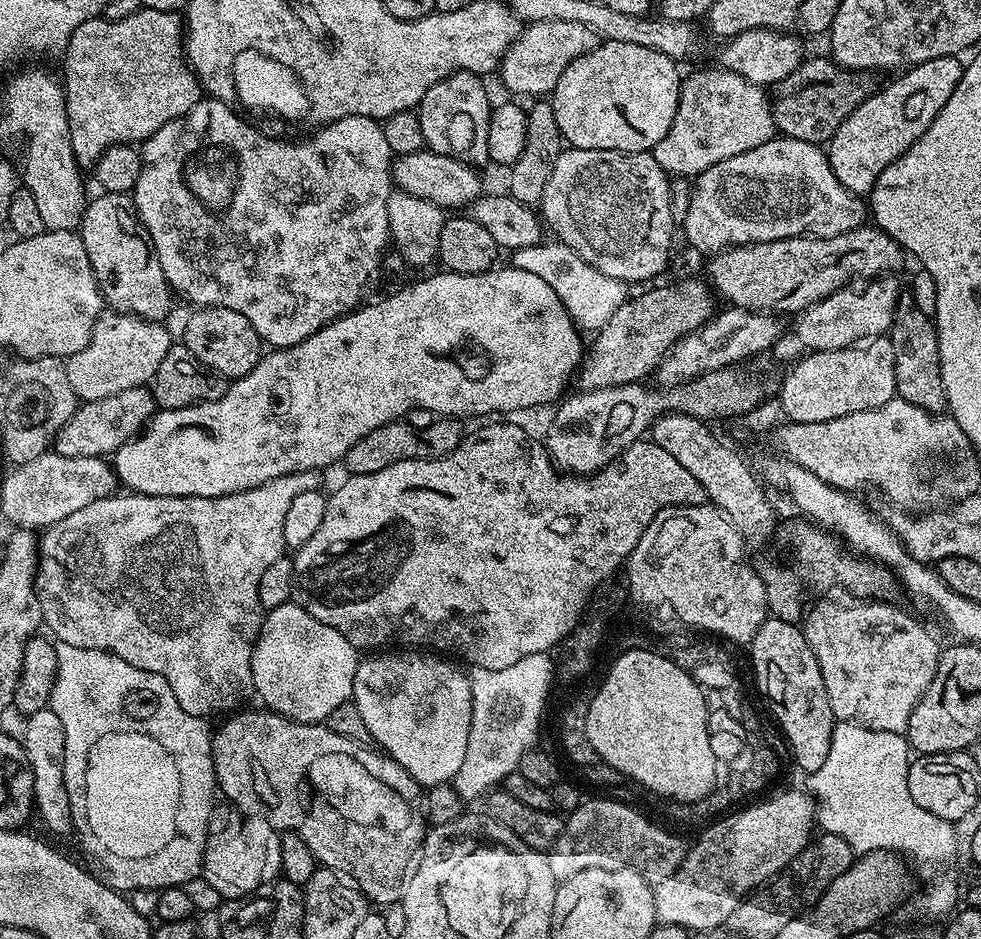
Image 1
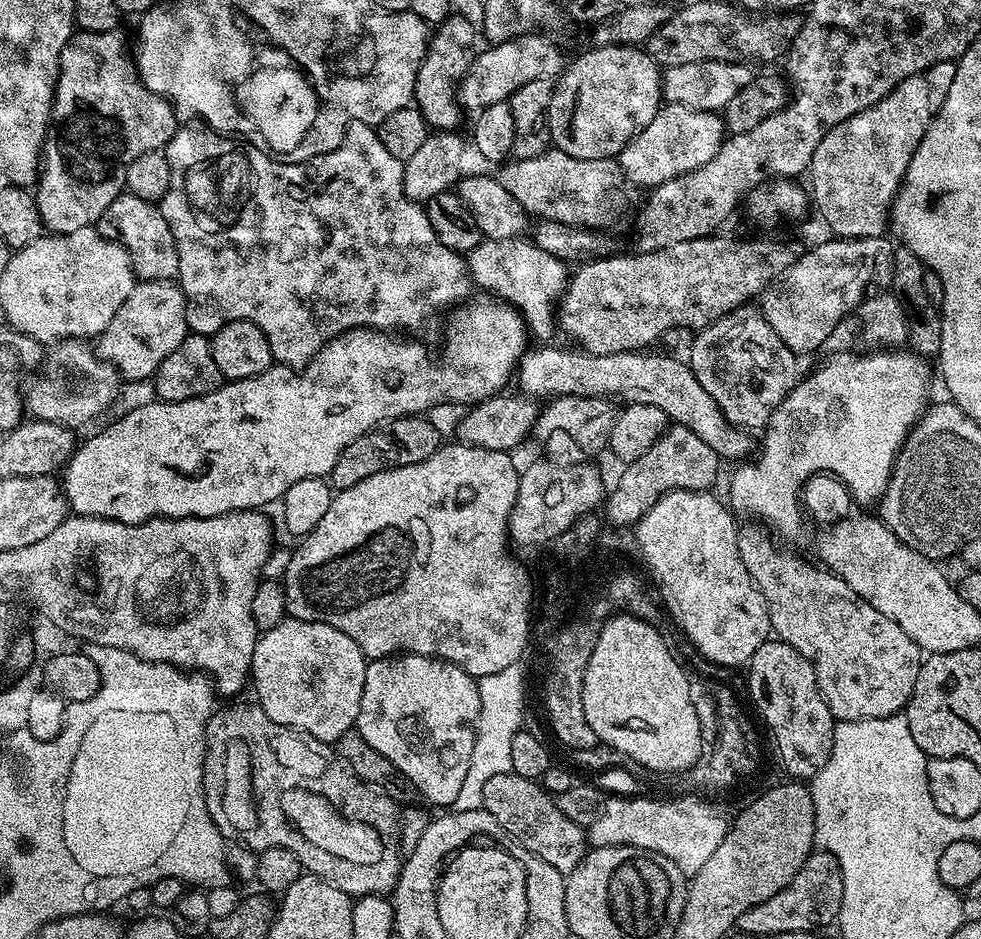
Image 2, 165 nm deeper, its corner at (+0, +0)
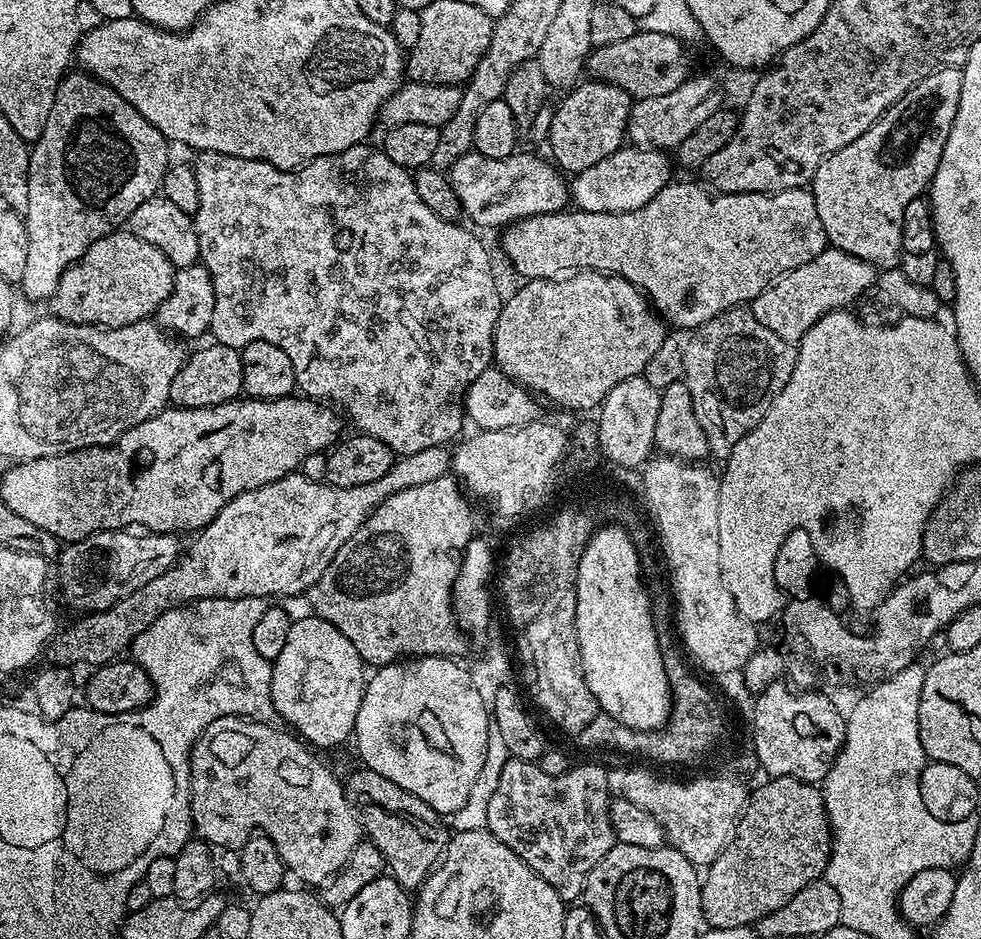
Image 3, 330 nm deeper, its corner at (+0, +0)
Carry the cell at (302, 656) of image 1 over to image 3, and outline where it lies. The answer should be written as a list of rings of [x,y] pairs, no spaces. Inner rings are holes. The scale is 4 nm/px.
[[[307,615],[301,620],[293,619],[282,654],[272,661],[272,710],[313,749],[336,748],[353,739],[358,706],[362,706],[366,665],[342,630],[320,616]]]

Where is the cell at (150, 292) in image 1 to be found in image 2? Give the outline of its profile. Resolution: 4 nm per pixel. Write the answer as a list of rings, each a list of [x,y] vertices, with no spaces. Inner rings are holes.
[[[131,194],[114,198],[114,202],[110,202],[106,210],[102,210],[94,227],[107,240],[118,242],[128,251],[132,270],[140,280],[177,279],[178,246],[174,242],[174,234],[170,234],[170,226],[166,226],[166,218],[162,218],[159,207],[153,201]]]

